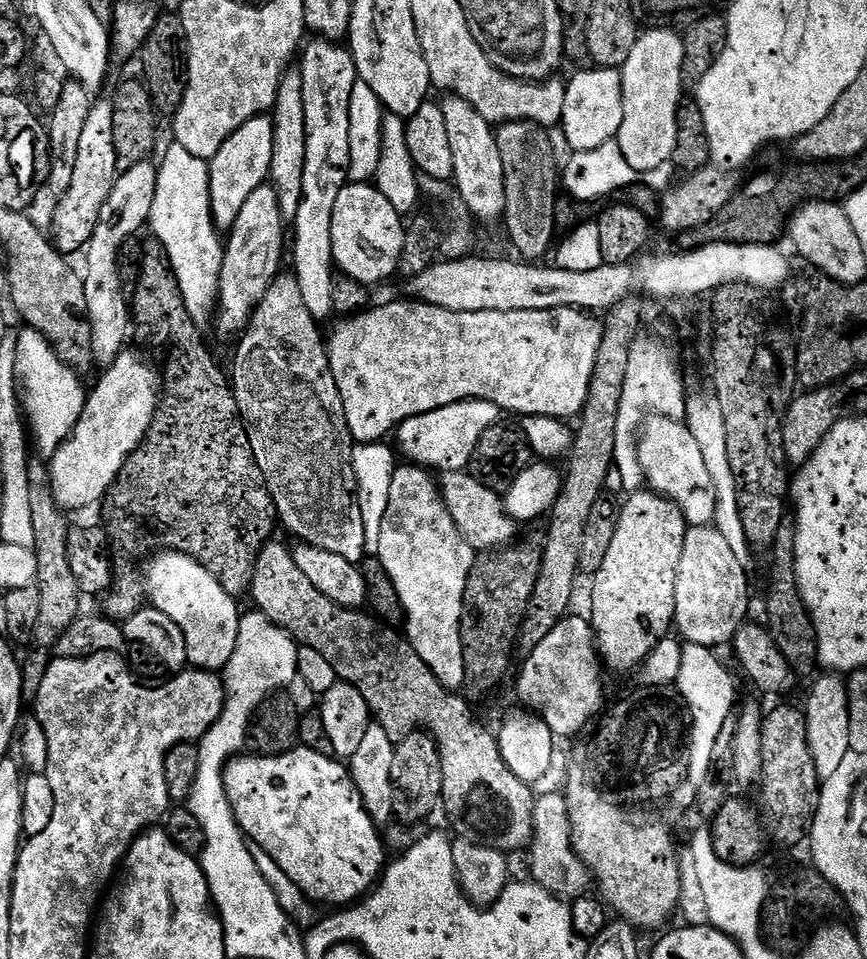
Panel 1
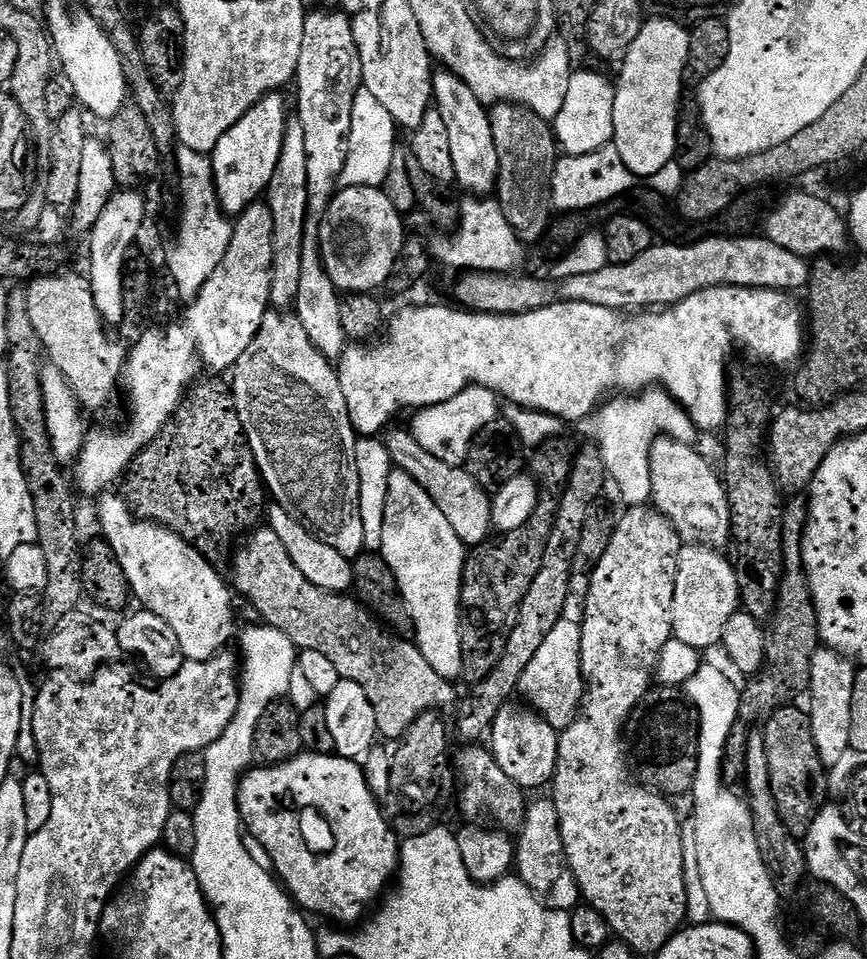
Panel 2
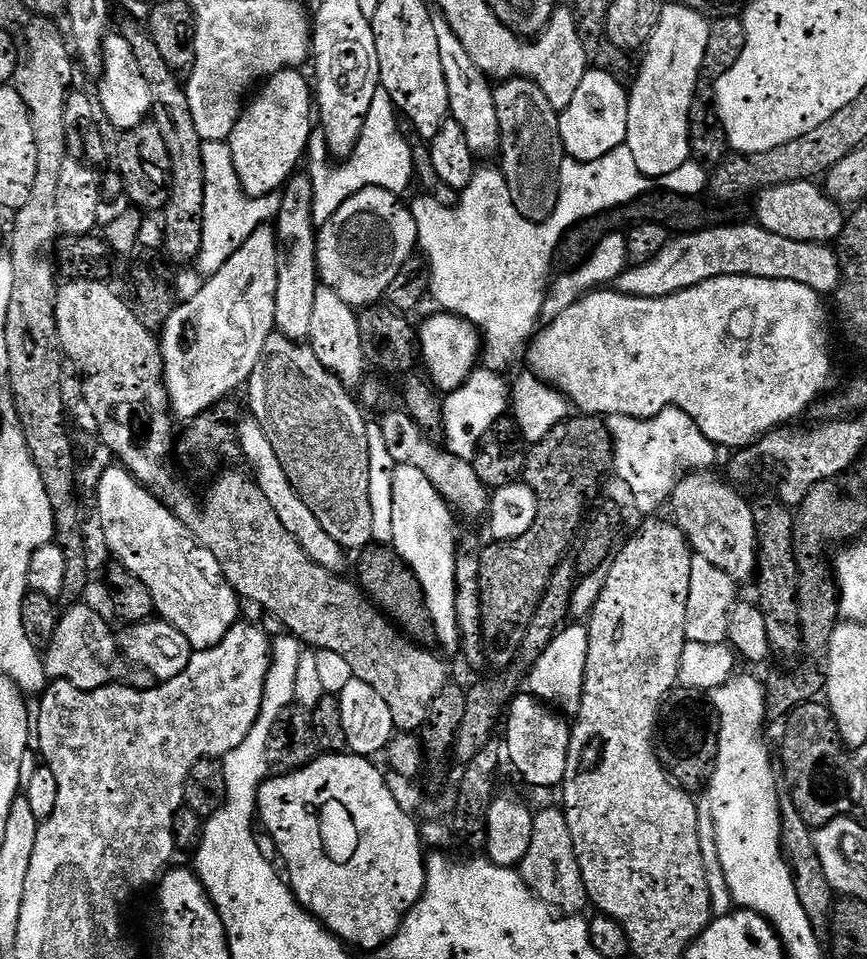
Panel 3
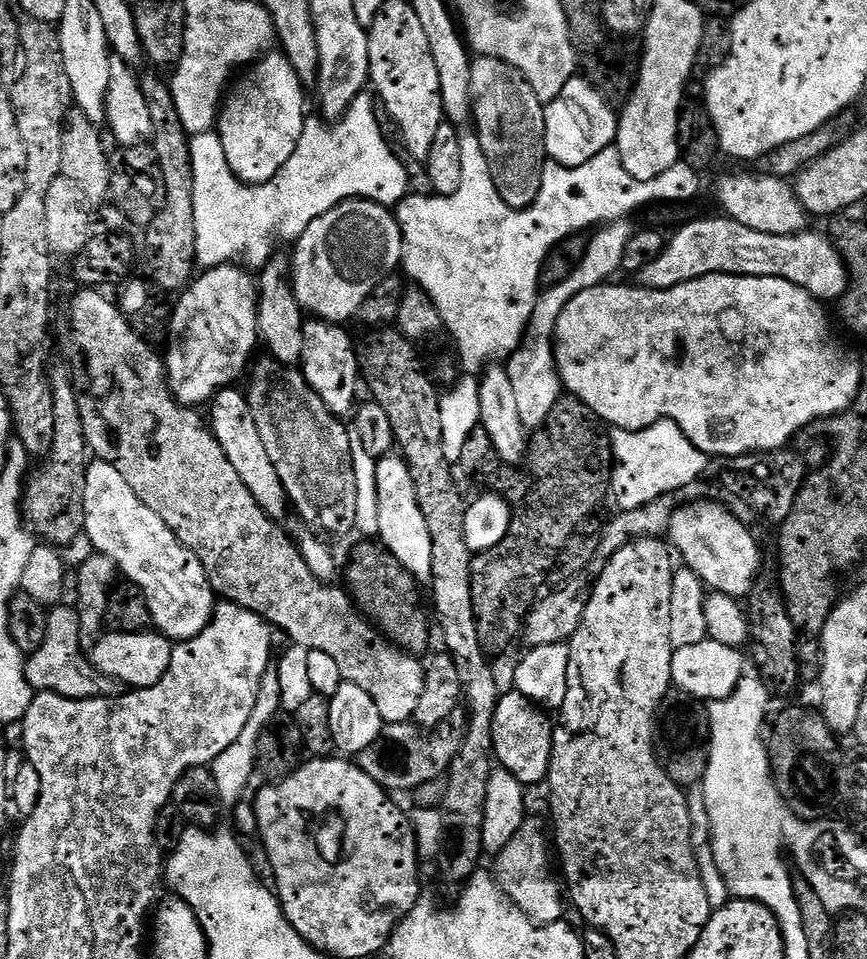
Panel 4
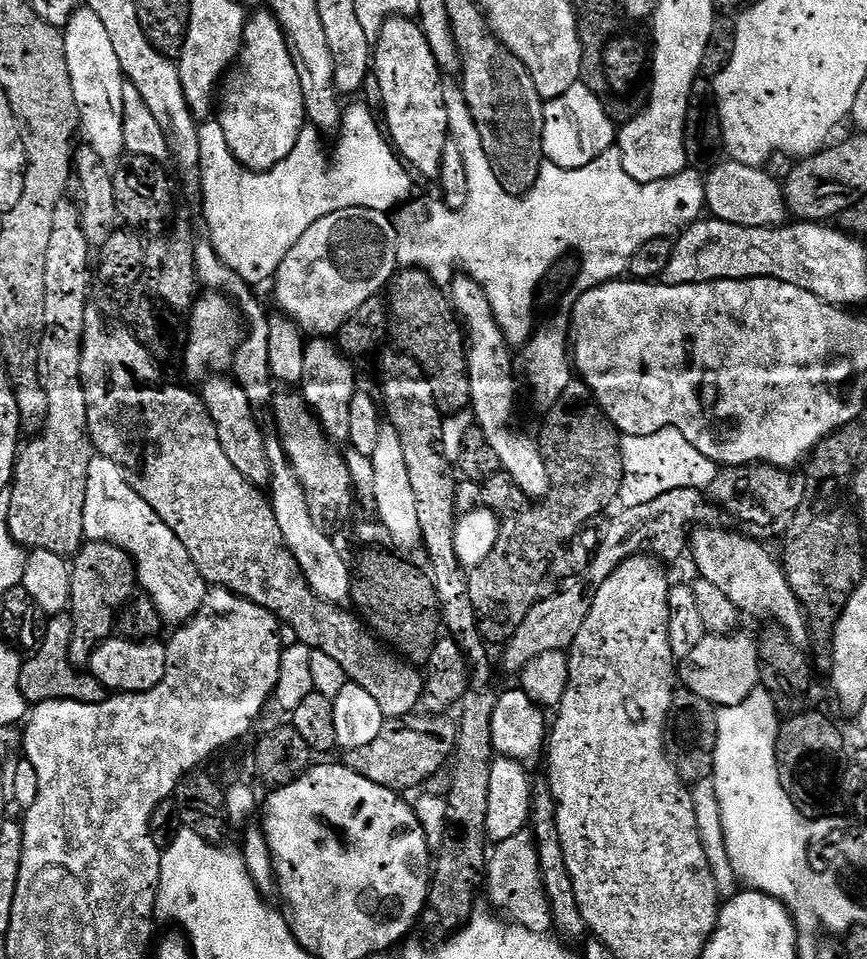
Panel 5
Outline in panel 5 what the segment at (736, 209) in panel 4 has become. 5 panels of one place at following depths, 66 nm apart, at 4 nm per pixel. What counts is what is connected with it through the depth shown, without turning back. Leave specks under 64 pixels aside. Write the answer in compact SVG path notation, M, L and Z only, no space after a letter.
M729 159L723 163L717 163L704 176L704 203L715 219L747 228L778 228L789 219L788 203L784 201L779 179L776 181L763 167L751 168Z

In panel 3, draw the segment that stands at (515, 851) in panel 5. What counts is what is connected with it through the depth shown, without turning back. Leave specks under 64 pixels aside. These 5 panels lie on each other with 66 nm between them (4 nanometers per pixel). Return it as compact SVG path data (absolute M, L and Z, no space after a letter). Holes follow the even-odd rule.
M556 806L556 808L546 808L540 813L537 811L533 815L531 844L518 865L518 872L521 872L526 881L531 882L533 893L543 903L558 904L564 899L572 907L569 909L576 912L583 911L582 908L589 905L581 871L572 864L575 863L575 860L573 839L570 837L569 827L564 821L563 809ZM562 885L564 885L567 894L565 894Z

